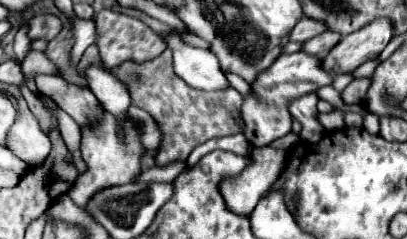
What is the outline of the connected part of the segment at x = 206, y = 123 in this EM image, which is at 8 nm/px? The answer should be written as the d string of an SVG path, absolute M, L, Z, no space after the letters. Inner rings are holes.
M166 49L164 53L160 53L158 57L150 61L144 61L144 63L124 61L118 67L112 67L108 71L128 87L132 105L148 111L152 119L156 121L162 133L162 141L156 153L158 167L164 167L174 161L186 161L194 147L214 137L226 137L226 135L240 133L238 111L240 111L242 95L232 87L224 91L202 91L202 89L190 87L188 83L184 83L184 79L180 79L174 73L170 49ZM126 81L134 81L134 85Z

